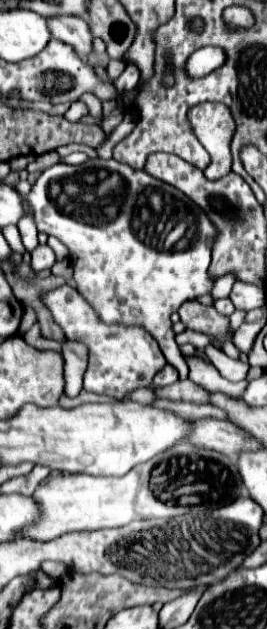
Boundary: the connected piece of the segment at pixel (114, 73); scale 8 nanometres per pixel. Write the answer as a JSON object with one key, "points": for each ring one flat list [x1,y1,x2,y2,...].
{"points":[[110,60,108,62,108,66,106,66,106,72,108,72,108,78,110,78,110,82,114,84,116,80,118,80,118,76,124,72,124,60,118,60,118,62,114,62,114,60]]}

